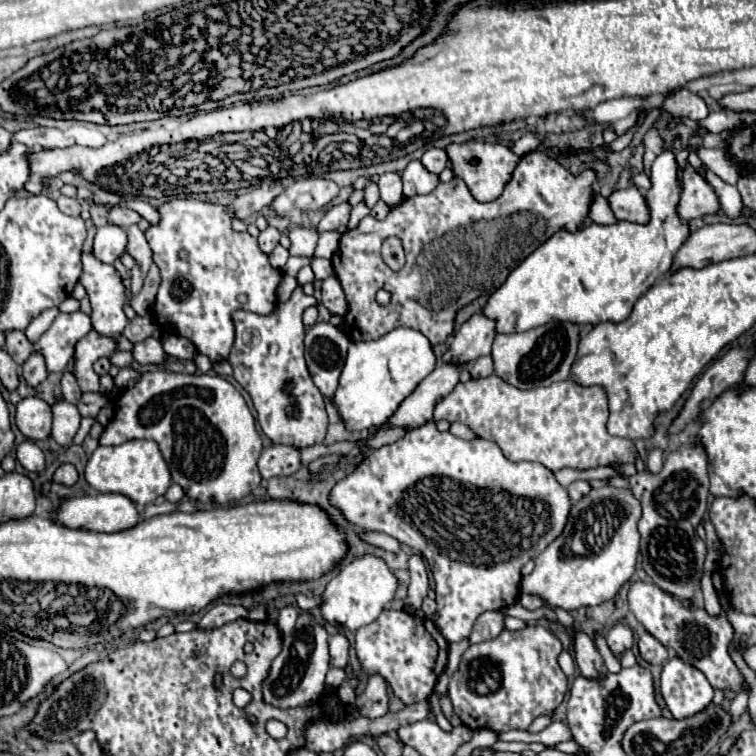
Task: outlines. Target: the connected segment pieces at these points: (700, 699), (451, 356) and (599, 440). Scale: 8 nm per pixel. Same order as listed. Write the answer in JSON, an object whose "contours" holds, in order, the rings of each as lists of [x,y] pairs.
{"contours":[[[[672,657],[672,659],[664,665],[664,669],[662,669],[660,693],[662,693],[664,703],[668,705],[670,713],[672,713],[676,719],[684,719],[684,717],[690,717],[690,715],[700,713],[700,711],[712,701],[714,689],[712,689],[712,685],[708,683],[706,675],[704,675],[700,669],[696,669],[696,667],[688,665],[688,663],[684,663],[680,657]]],[[[474,313],[454,335],[454,343],[442,361],[472,363],[482,355],[490,355],[492,339],[496,339],[496,321],[484,313]]],[[[490,375],[484,379],[472,379],[468,383],[458,383],[456,389],[434,407],[434,419],[448,419],[452,423],[460,421],[468,425],[478,437],[494,441],[510,461],[536,461],[548,467],[550,471],[558,471],[564,467],[590,469],[600,465],[606,467],[610,463],[634,463],[632,441],[614,437],[606,429],[608,395],[600,385],[582,387],[576,381],[566,379],[560,383],[552,383],[550,387],[534,387],[532,391],[520,391],[510,383],[504,383],[504,379],[500,379],[498,375]]]]}

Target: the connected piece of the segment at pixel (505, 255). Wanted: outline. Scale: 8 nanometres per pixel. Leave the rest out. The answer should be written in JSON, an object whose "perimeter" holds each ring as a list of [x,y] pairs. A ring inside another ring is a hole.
{"perimeter":[[[534,151],[520,159],[512,173],[512,179],[506,183],[502,195],[494,201],[478,203],[468,191],[464,179],[454,177],[448,183],[440,183],[428,195],[414,195],[392,207],[388,217],[382,221],[374,219],[372,215],[364,217],[358,227],[342,233],[338,251],[332,257],[334,273],[348,301],[348,311],[342,325],[344,333],[350,341],[372,341],[404,325],[424,333],[432,345],[446,341],[446,337],[454,331],[454,317],[462,307],[466,307],[480,295],[494,293],[508,279],[510,271],[516,269],[536,247],[540,247],[556,231],[576,231],[584,223],[592,201],[594,181],[594,171],[586,169],[584,173],[574,177],[558,161],[550,159],[540,151]],[[390,235],[400,237],[406,251],[406,265],[400,271],[392,271],[380,255],[382,241]],[[378,289],[386,289],[392,293],[390,305],[380,307],[376,303],[374,297]]]}

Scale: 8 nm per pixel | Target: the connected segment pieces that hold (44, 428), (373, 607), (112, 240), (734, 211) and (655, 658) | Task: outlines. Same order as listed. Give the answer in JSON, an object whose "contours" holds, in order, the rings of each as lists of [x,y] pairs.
{"contours":[[[[26,397],[16,405],[16,425],[32,441],[50,437],[52,407],[40,397]]],[[[362,555],[348,563],[340,573],[328,583],[326,591],[322,593],[324,605],[322,615],[328,623],[340,623],[348,631],[356,631],[372,621],[390,605],[398,589],[396,575],[388,569],[386,561],[376,555]]],[[[108,223],[98,229],[94,237],[94,255],[104,263],[114,263],[128,245],[128,235],[122,227],[116,227],[114,223]]],[[[706,167],[706,179],[708,179],[708,181],[714,185],[714,189],[716,189],[718,197],[720,197],[722,211],[724,211],[724,213],[726,213],[730,219],[738,217],[738,215],[742,213],[742,209],[744,209],[738,189],[736,189],[734,185],[724,183],[724,181],[722,181],[718,175],[714,175],[714,173],[712,173],[708,167]]],[[[636,627],[638,631],[638,649],[644,661],[648,661],[650,665],[662,665],[668,659],[668,649],[656,639],[652,637],[644,627]]]]}

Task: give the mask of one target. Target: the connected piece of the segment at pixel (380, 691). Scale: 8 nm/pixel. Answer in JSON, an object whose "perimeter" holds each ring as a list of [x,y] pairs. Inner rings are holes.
{"perimeter":[[[370,675],[366,683],[366,691],[362,691],[356,699],[358,711],[364,717],[376,719],[388,713],[388,689],[382,675]]]}

